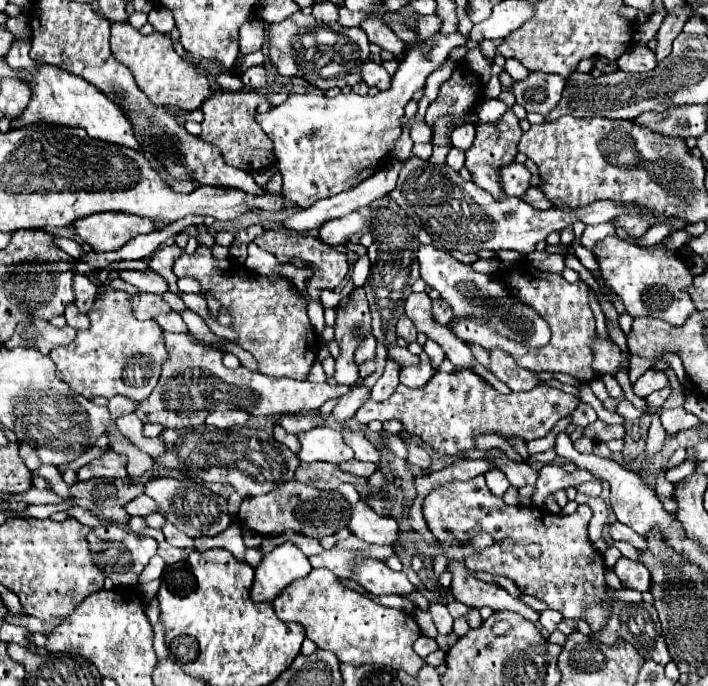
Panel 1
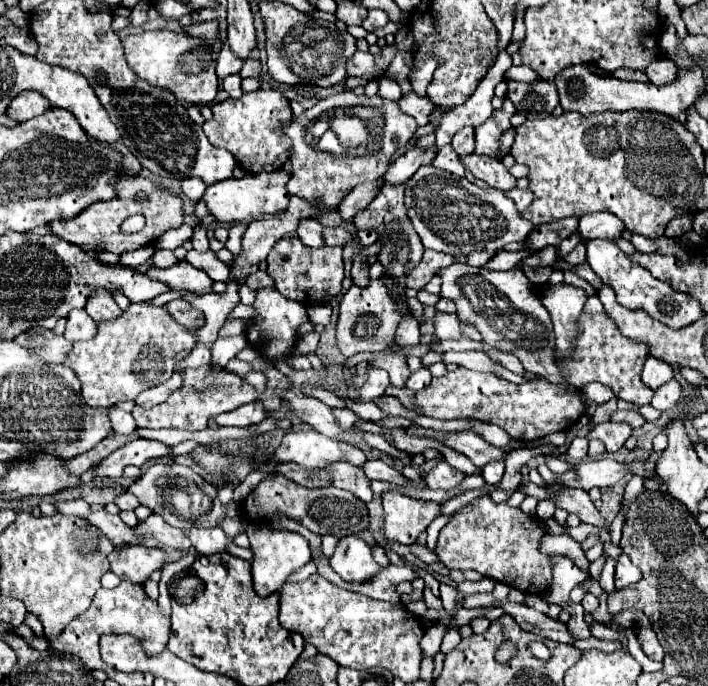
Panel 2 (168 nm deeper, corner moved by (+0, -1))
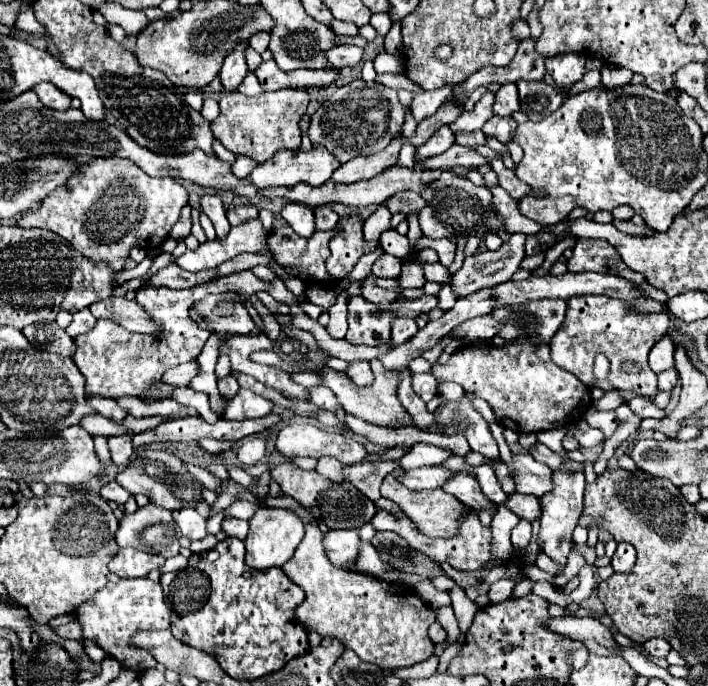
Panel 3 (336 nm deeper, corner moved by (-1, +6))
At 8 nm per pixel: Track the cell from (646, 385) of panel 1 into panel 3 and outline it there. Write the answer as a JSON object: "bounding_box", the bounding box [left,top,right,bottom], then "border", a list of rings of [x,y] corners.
{"bounding_box":[650,335,674,373],"border":[[[664,335],[650,351],[650,369],[654,373],[662,373],[664,369],[674,367],[674,341],[670,335]]]}

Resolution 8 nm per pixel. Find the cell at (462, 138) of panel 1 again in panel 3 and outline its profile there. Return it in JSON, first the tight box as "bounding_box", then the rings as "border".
{"bounding_box":[456,131,486,147],"border":[[[474,131],[474,133],[458,133],[456,135],[456,143],[464,145],[464,147],[478,147],[486,143],[486,135],[482,131]]]}

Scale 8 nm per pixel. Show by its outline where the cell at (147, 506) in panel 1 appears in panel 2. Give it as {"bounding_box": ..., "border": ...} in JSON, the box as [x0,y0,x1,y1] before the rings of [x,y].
{"bounding_box":[115,492,139,510],"border":[[[123,492],[115,498],[115,504],[119,506],[119,510],[135,510],[139,506],[139,500],[131,496],[131,492]]]}

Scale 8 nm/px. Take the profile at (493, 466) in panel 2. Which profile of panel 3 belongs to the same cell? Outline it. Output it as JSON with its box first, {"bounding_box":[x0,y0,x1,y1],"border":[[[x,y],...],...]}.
{"bounding_box":[434,397,500,459],"border":[[[462,397],[458,401],[446,401],[442,407],[434,411],[434,415],[436,415],[436,423],[442,425],[446,437],[462,431],[472,451],[488,459],[500,457],[498,445],[490,433],[488,421],[472,407],[472,401],[468,397]]]}

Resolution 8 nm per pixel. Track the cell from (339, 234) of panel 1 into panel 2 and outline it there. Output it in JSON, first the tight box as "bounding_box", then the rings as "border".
{"bounding_box":[297,218,325,248],"border":[[[305,218],[305,220],[299,222],[297,234],[299,234],[299,238],[303,240],[305,246],[321,248],[325,244],[325,240],[323,240],[323,228],[325,226],[317,218]]]}

